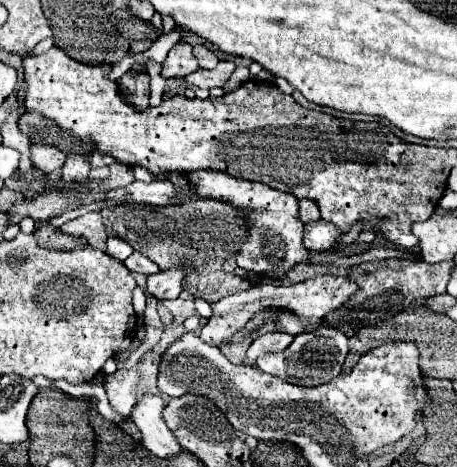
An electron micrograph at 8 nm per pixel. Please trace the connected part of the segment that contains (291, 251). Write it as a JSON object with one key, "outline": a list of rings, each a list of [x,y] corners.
{"outline":[[[193,171],[187,177],[197,185],[197,193],[201,197],[229,201],[249,211],[249,237],[237,253],[237,265],[241,269],[251,271],[259,277],[283,277],[295,265],[309,261],[309,249],[303,245],[305,225],[299,219],[299,199],[295,195],[277,191],[265,183],[243,181],[217,171]]]}

